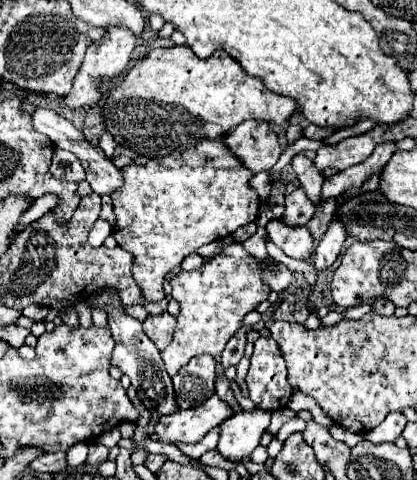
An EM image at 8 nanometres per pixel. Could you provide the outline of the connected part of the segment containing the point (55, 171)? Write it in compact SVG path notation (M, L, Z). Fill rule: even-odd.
M64 149L54 151L50 171L60 181L76 181L78 183L84 179L84 167L80 165L78 157L70 151L64 151Z

